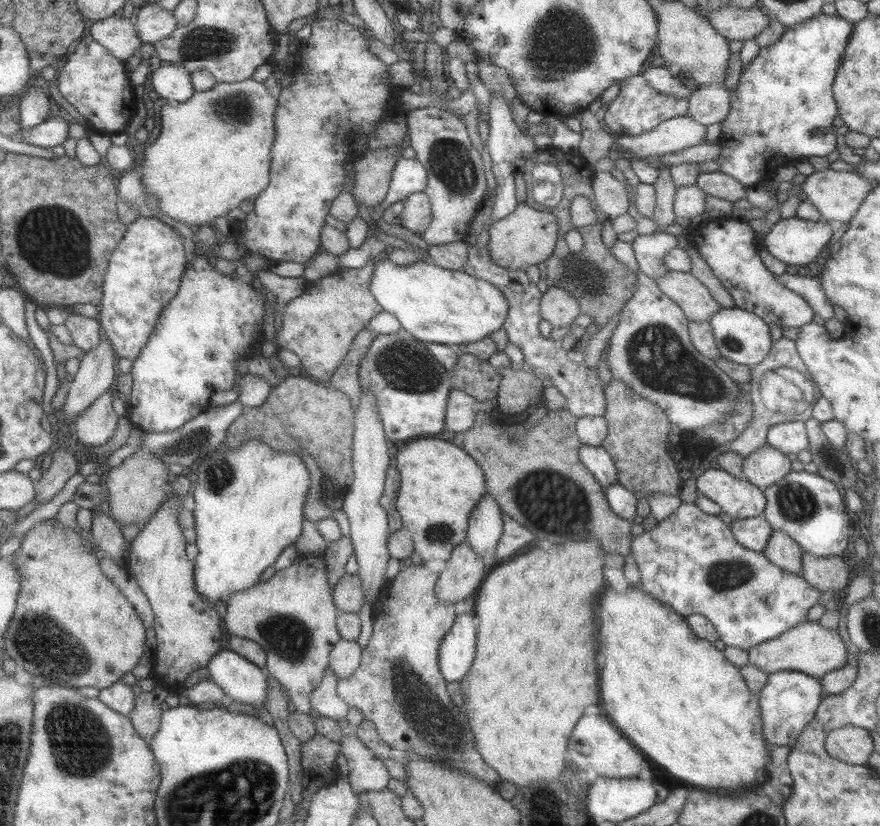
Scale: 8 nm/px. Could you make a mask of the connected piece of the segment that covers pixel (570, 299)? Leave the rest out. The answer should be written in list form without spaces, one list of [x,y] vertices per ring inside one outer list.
[[[558,286],[549,287],[541,298],[541,318],[555,328],[573,325],[581,315],[578,300],[567,290]]]

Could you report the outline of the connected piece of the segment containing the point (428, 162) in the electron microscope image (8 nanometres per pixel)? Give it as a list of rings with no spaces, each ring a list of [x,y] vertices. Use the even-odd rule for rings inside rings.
[[[428,106],[407,112],[407,132],[410,136],[410,146],[416,151],[415,159],[421,162],[428,172],[427,187],[424,192],[431,202],[433,217],[427,230],[420,235],[428,245],[438,246],[439,244],[461,241],[462,237],[468,234],[468,224],[482,206],[482,200],[488,190],[481,152],[472,145],[462,119],[437,106]]]

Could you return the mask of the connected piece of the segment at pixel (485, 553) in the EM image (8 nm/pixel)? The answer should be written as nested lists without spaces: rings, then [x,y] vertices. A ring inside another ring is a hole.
[[[488,494],[482,496],[470,511],[467,542],[489,570],[498,564],[497,547],[503,534],[502,516],[500,505]]]

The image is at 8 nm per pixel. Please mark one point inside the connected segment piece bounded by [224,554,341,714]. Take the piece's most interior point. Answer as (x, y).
(293, 617)

